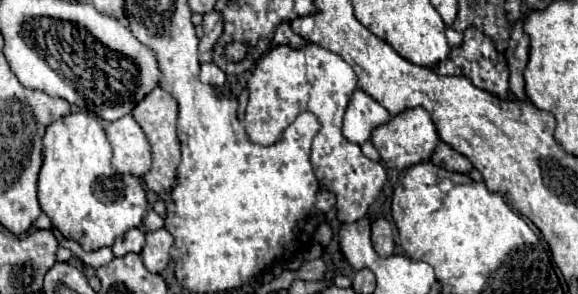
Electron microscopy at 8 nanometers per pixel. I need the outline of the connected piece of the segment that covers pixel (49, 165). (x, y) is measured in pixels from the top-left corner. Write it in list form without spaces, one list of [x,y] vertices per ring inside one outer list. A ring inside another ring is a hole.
[[[72,112],[64,118],[58,118],[56,122],[52,122],[48,128],[46,128],[46,134],[44,134],[44,140],[42,140],[42,168],[40,168],[40,178],[38,178],[38,200],[40,200],[40,208],[48,214],[48,218],[52,220],[52,226],[58,228],[62,232],[64,238],[72,238],[74,242],[78,242],[86,252],[94,252],[98,248],[104,248],[104,246],[112,246],[114,238],[128,232],[130,228],[138,228],[142,226],[144,222],[144,214],[148,212],[148,200],[146,200],[146,190],[140,182],[140,178],[136,176],[130,176],[130,180],[124,182],[124,178],[112,168],[112,146],[104,134],[104,126],[100,124],[98,116],[92,114],[92,112]]]

